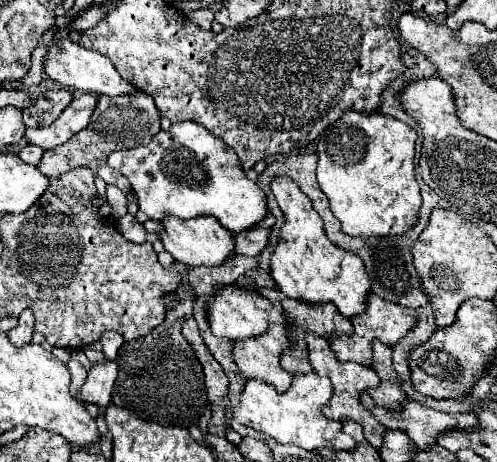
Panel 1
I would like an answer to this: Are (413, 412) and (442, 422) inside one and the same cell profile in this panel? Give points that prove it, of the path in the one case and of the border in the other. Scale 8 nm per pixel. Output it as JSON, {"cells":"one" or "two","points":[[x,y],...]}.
{"cells":"one","points":[[428,412]]}

